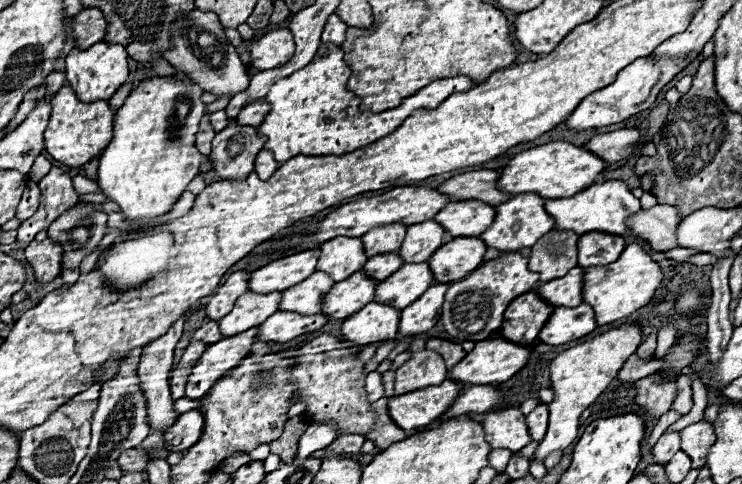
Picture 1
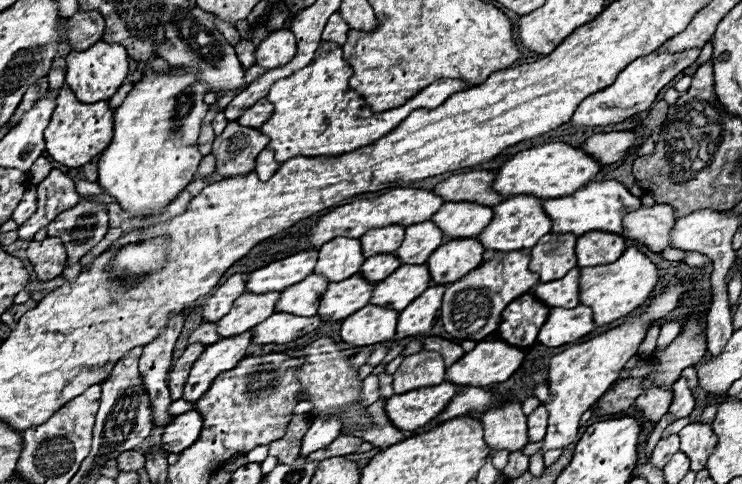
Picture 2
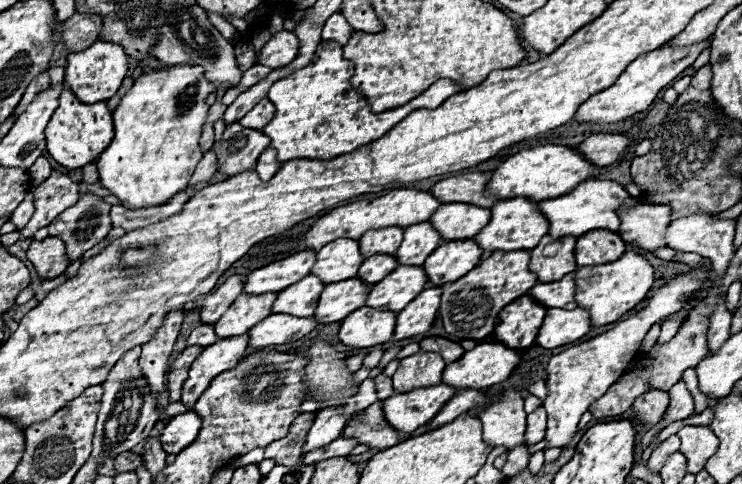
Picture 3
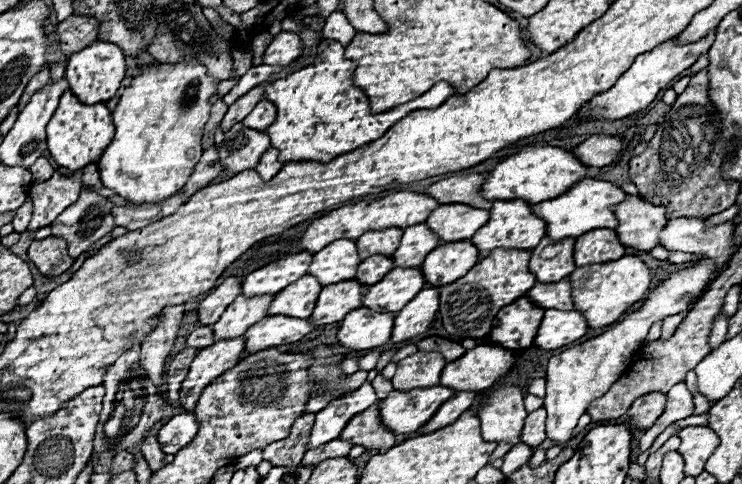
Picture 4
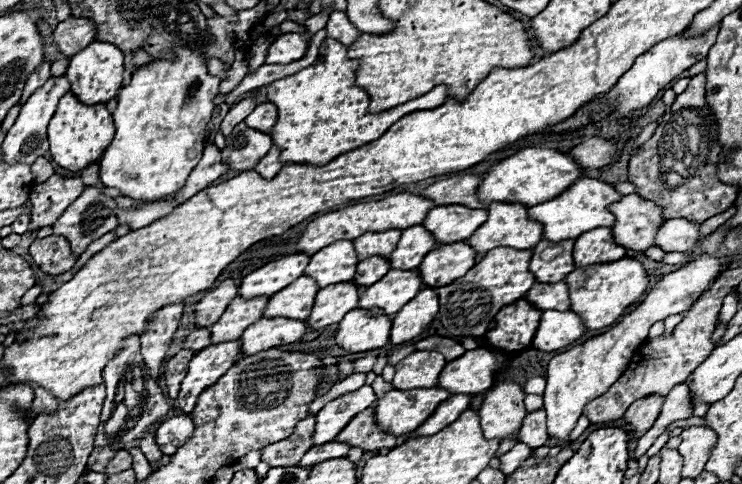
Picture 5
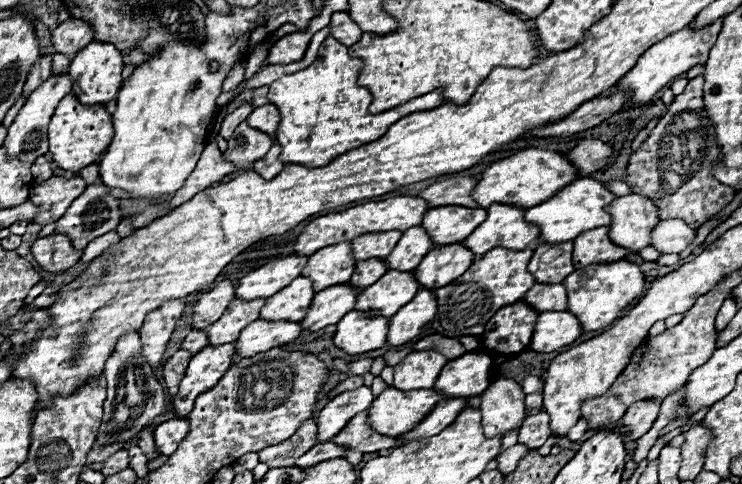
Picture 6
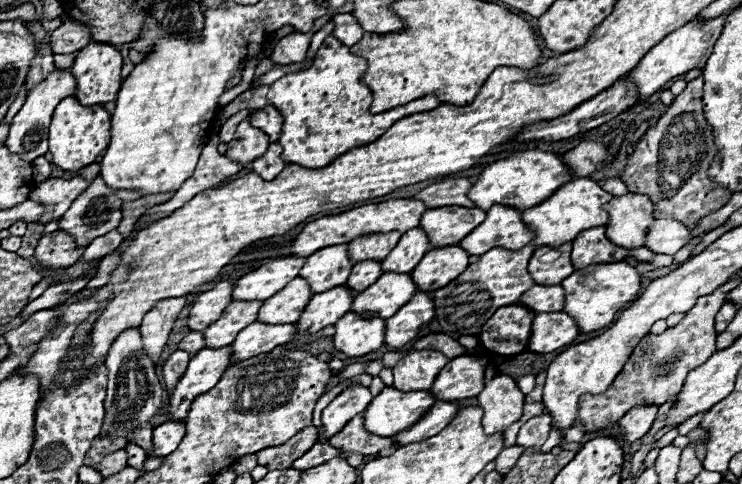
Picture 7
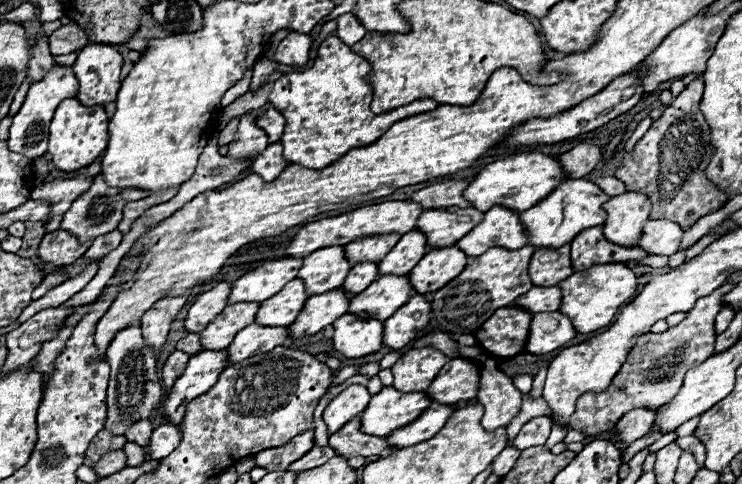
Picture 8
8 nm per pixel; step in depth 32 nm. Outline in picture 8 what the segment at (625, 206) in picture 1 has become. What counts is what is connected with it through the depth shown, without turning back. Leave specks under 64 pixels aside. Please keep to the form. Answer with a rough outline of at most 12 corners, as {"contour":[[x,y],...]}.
{"contour":[[580,178],[520,212],[530,244],[564,246],[602,226],[610,196]]}

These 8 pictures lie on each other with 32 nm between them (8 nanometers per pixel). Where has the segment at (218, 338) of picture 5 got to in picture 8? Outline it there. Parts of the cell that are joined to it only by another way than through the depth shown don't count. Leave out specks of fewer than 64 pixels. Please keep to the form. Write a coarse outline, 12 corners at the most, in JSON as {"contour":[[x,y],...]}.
{"contour":[[236,302],[210,322],[204,350],[230,346],[254,322],[260,302]]}

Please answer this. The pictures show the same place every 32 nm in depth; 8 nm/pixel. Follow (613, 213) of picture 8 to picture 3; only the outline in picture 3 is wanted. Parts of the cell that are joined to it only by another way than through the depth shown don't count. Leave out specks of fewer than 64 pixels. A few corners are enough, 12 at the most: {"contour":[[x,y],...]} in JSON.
{"contour":[[638,202],[620,214],[624,242],[666,246],[672,210]]}

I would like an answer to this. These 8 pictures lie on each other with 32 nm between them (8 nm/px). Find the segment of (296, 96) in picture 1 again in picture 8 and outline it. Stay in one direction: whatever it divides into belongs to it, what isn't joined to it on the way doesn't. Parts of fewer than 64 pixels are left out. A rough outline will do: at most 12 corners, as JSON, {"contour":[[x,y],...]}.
{"contour":[[330,36],[268,102],[284,160],[324,168],[424,98],[372,114],[368,60]]}

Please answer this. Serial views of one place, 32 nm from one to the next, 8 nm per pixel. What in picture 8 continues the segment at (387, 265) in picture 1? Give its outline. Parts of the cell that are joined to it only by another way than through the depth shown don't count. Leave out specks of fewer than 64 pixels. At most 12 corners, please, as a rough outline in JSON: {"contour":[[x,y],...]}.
{"contour":[[376,262],[356,264],[344,290],[360,294],[378,278]]}

